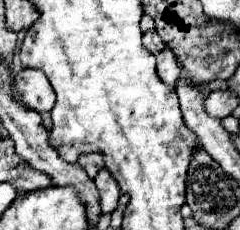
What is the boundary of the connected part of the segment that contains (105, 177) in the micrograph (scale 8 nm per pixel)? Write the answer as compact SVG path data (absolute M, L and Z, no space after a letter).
M103 169L95 177L95 185L97 185L99 195L101 195L103 213L113 213L117 209L117 203L119 203L119 197L121 197L121 189L117 187L117 181L113 179L113 175L107 169Z

